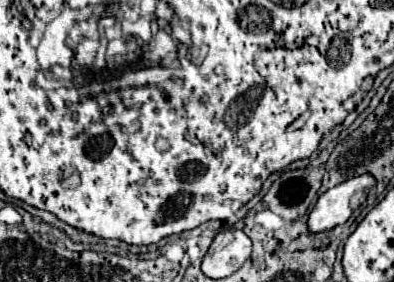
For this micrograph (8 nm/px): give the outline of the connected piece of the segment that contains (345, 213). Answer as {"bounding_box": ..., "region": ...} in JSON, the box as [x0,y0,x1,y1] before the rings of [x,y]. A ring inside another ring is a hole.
{"bounding_box":[309,175,377,233],"region":[[[357,175],[345,183],[339,183],[337,187],[327,189],[309,213],[309,231],[317,233],[343,225],[351,217],[353,209],[357,209],[367,199],[365,191],[375,183],[377,181],[373,175]]]}

